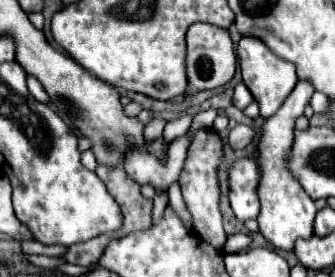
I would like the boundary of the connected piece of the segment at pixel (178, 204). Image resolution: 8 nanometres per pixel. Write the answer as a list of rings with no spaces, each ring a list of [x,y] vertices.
[[[173,183],[173,185],[169,187],[169,193],[167,193],[167,195],[169,195],[169,207],[171,207],[171,209],[177,213],[177,217],[179,217],[181,221],[185,221],[187,227],[193,231],[193,219],[191,219],[191,213],[189,213],[189,209],[187,209],[183,197],[181,197],[179,185]]]

